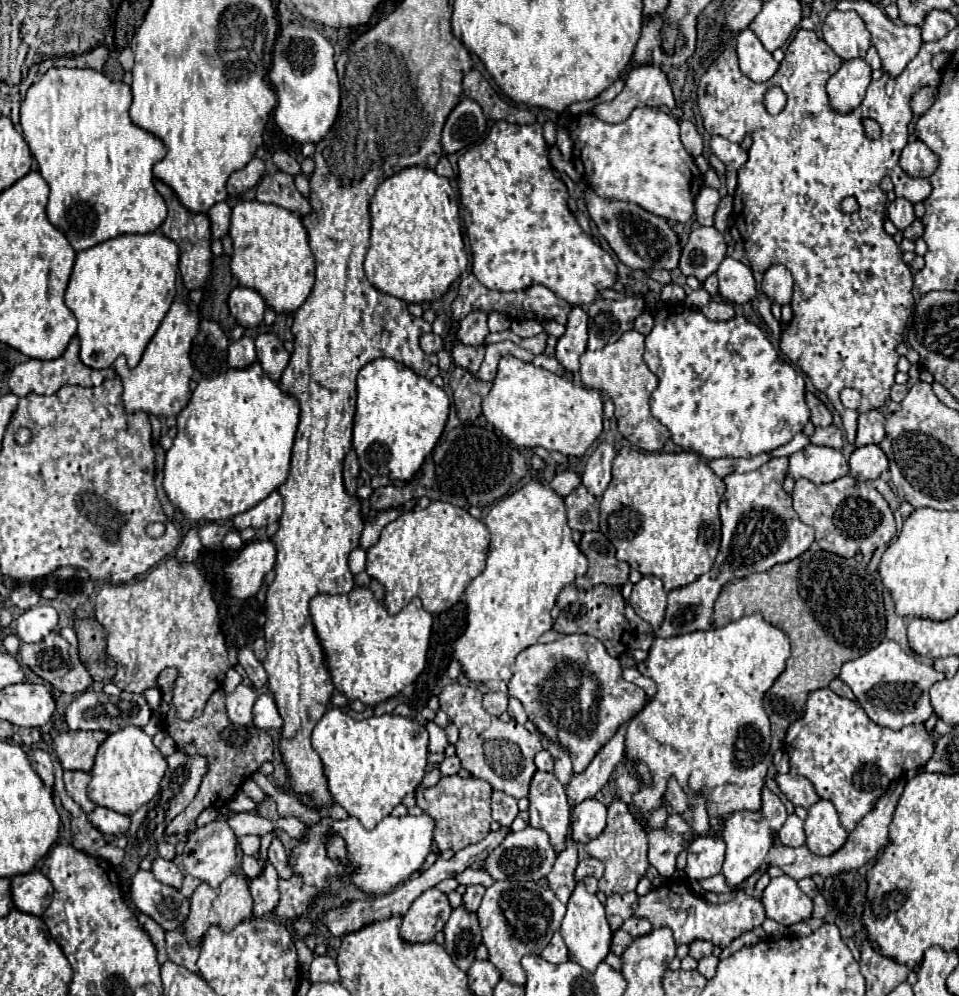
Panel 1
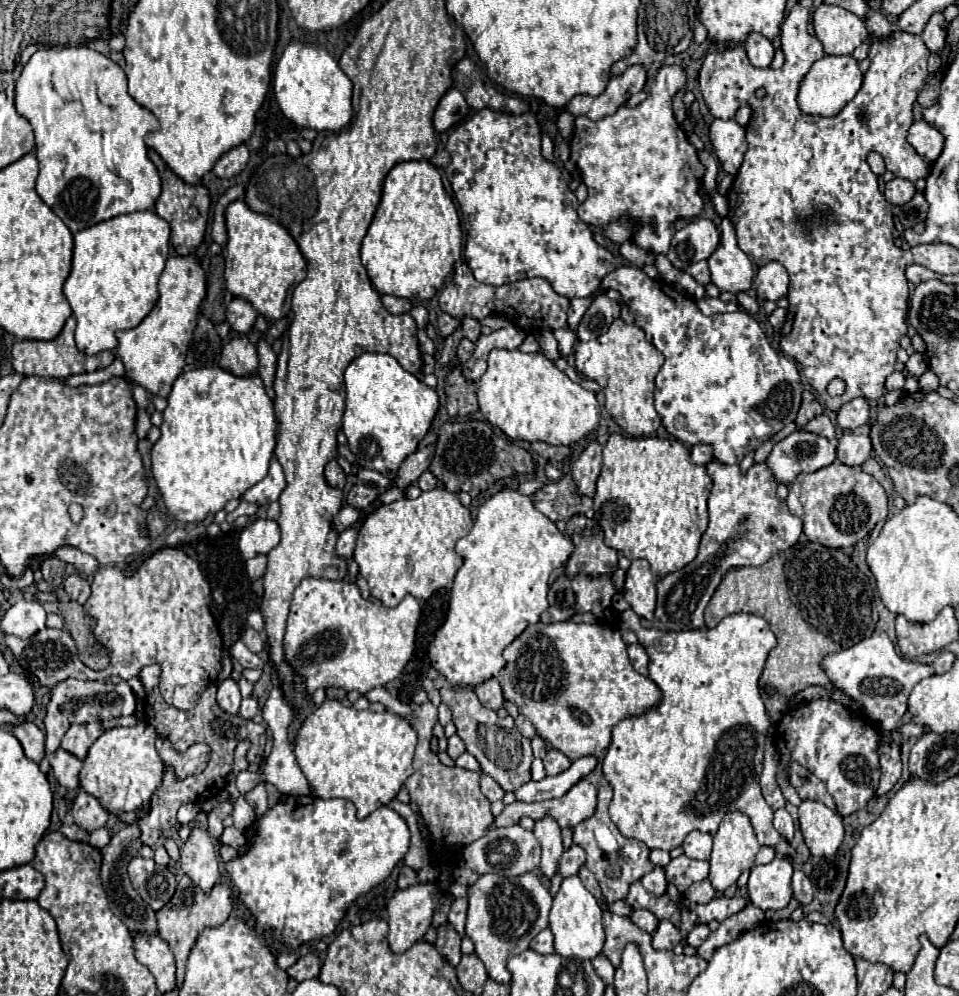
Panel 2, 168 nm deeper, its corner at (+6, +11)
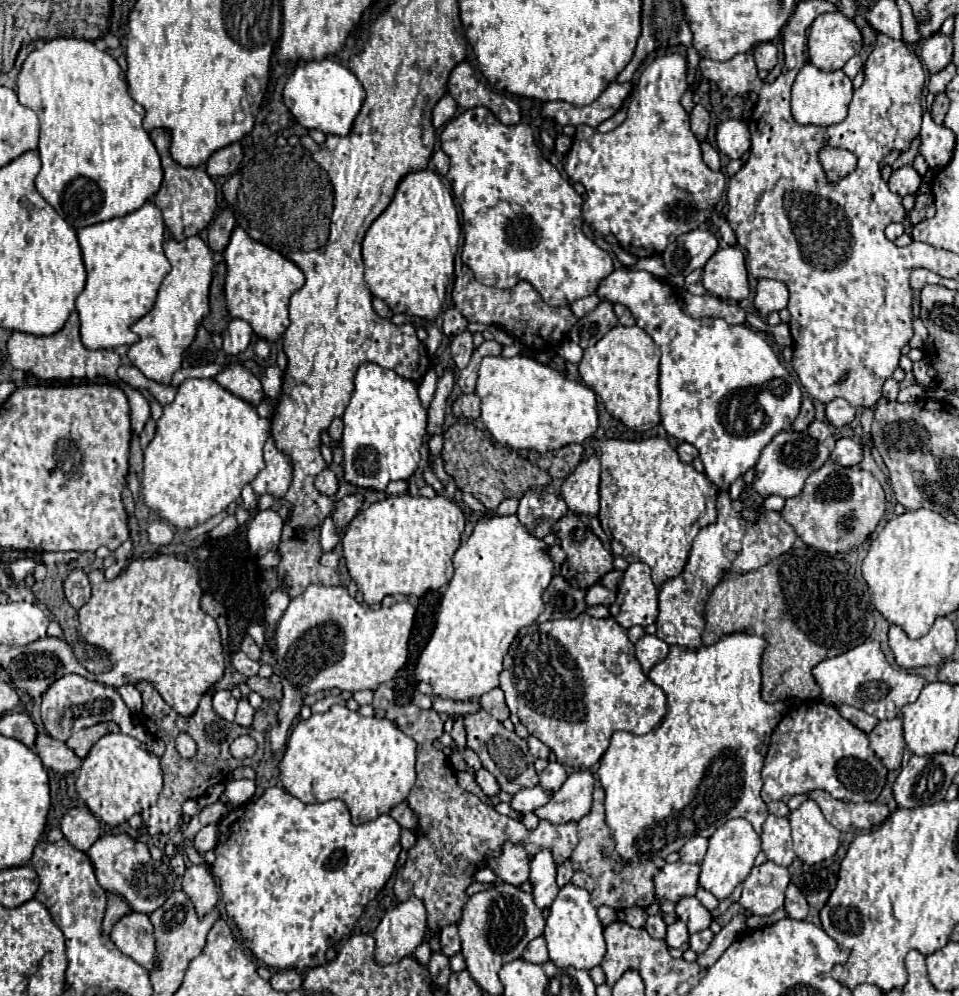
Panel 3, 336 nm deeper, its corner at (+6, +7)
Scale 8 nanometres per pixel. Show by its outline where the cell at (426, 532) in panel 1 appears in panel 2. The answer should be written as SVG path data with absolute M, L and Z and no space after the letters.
M435 488L435 490L423 492L415 500L401 498L391 504L383 504L379 508L375 508L371 514L367 514L357 532L353 560L359 564L359 574L369 582L371 596L381 600L385 606L389 606L389 608L397 606L405 594L427 600L433 592L437 592L453 582L453 576L461 568L461 556L457 556L457 552L455 552L455 542L459 538L467 536L471 526L473 526L471 514L459 502L457 494L453 494L445 488Z

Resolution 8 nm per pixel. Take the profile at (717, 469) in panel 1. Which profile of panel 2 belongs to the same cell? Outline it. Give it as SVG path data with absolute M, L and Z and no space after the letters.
M697 444L691 448L691 460L693 464L707 464L709 460L713 460L713 448L709 448L707 444Z

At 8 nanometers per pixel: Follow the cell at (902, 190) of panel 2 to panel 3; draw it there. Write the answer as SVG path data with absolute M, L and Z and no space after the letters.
M901 166L889 178L889 190L899 194L901 198L907 194L915 194L921 186L921 176L915 172L913 166Z

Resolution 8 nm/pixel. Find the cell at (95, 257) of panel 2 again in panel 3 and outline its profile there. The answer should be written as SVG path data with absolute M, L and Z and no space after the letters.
M147 202L139 210L77 230L87 282L75 300L81 320L81 342L89 350L131 346L139 338L129 330L155 304L157 290L171 264L163 254L165 224L161 210Z

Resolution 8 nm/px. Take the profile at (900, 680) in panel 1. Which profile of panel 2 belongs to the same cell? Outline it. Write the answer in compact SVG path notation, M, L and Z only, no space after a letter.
M875 632L873 636L861 640L859 644L847 648L847 650L825 656L821 660L821 668L825 670L825 674L837 688L841 688L845 694L849 694L855 702L863 704L867 716L873 722L877 722L883 730L889 730L893 734L893 738L897 740L897 744L907 742L903 736L895 734L895 728L901 724L899 718L907 712L907 698L909 698L911 690L923 678L929 678L935 674L933 666L903 658L895 650L893 642L889 640L889 636L885 632Z

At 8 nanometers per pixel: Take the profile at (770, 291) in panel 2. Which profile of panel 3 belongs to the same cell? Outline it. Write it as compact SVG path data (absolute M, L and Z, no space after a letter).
M761 278L759 284L757 284L757 292L755 292L755 302L753 304L755 304L759 316L767 318L769 312L783 310L787 306L787 298L789 298L789 292L787 292L783 282Z

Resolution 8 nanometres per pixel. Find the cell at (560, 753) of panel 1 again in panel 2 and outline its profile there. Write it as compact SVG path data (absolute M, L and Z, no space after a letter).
M549 748L547 756L543 758L543 764L545 764L547 776L557 776L571 766L571 760L565 754L561 754L557 748Z

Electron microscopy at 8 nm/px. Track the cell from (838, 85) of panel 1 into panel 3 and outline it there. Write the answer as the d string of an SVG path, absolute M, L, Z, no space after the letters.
M805 64L793 82L791 112L799 124L833 126L845 120L851 98L853 98L853 84L851 84L851 78L843 70L823 72L813 64Z

